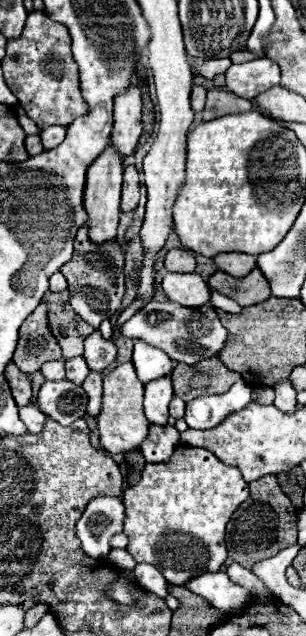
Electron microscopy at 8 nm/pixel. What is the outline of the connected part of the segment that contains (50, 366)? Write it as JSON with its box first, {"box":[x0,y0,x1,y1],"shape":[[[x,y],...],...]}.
{"box":[42,359,66,381],"shape":[[[58,359],[58,361],[48,361],[42,365],[42,375],[48,379],[48,381],[60,381],[64,379],[66,371],[64,371],[64,361]]]}

